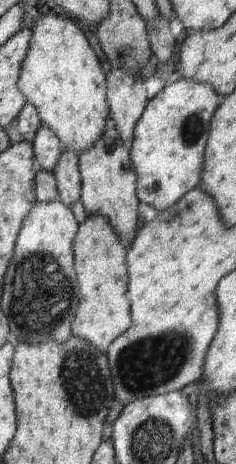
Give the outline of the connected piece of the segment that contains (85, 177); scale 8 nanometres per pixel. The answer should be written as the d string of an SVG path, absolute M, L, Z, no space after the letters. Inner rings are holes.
M110 116L106 121L104 135L100 135L94 147L86 149L82 155L77 155L77 159L82 181L81 201L86 214L106 217L108 225L112 227L118 239L132 243L142 222L142 216L139 213L139 207L142 207L142 204L136 197L138 177L136 177L136 167L130 159L129 149L122 143Z

